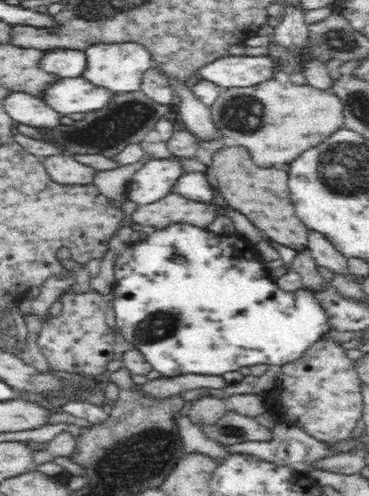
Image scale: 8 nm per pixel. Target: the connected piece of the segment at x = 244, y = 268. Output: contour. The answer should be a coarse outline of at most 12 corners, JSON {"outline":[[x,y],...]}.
{"outline":[[171,224],[115,259],[162,377],[299,359],[335,329],[256,244]]}

